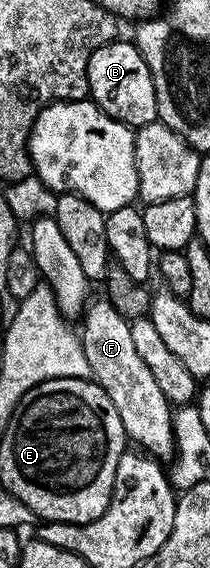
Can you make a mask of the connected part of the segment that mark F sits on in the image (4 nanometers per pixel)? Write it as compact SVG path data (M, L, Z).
M93 298L89 302L82 316L84 331L79 332L80 344L84 347L86 361L90 365L90 376L108 394L110 401L114 401L114 409L118 409L118 417L122 417L122 429L125 436L131 442L133 439L137 443L135 446L143 449L153 459L157 461L171 460L176 449L176 438L172 432L173 408L162 393L162 389L158 389L158 381L154 381L154 373L150 373L146 361L142 361L142 356L134 346L131 322L124 319L122 313L118 313L118 309L114 309L114 305L108 303L107 298L99 298Z

